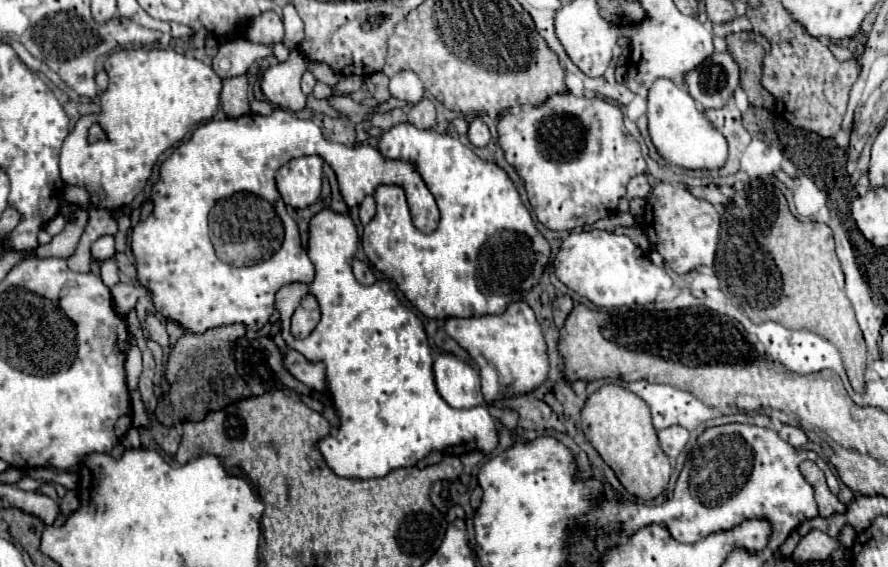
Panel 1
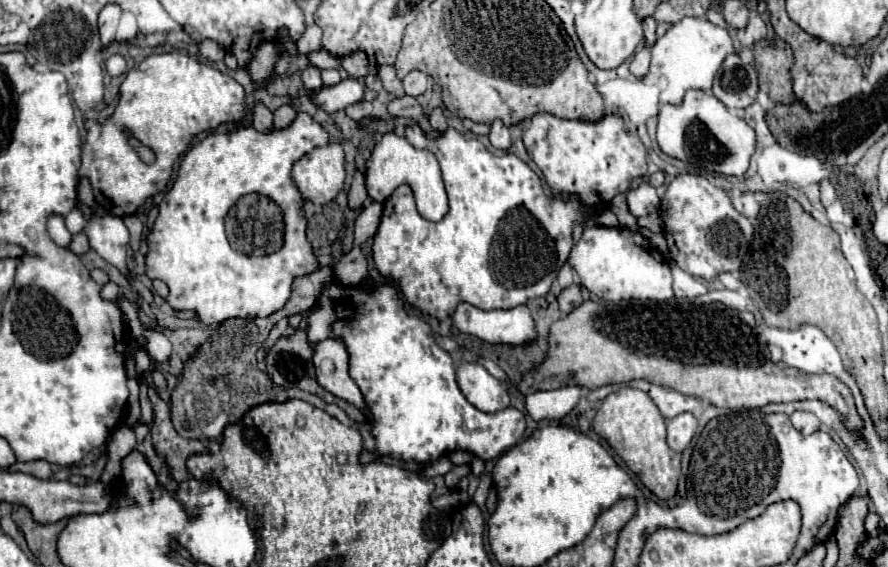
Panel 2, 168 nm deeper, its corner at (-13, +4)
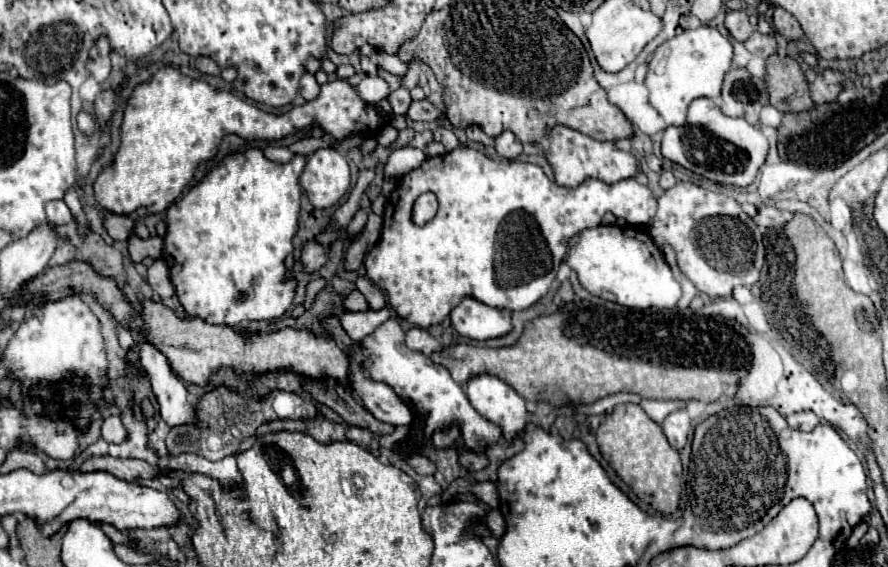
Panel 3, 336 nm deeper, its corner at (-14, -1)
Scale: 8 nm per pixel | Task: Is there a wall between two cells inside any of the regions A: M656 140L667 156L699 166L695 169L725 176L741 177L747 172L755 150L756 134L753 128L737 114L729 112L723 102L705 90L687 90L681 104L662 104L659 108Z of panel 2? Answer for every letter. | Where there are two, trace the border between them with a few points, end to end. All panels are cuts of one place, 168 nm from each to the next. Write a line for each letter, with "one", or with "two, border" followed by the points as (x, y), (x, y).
A: one

